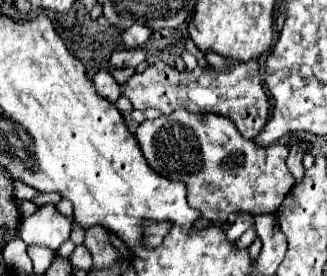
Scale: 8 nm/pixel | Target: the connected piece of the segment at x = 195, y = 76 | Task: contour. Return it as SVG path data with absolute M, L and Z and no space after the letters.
M227 59L227 69L217 71L213 67L203 69L197 67L193 71L177 71L175 67L169 67L165 63L149 65L143 73L135 73L123 87L121 93L127 95L135 109L145 111L149 107L159 109L163 115L171 115L177 109L187 109L191 113L217 113L235 123L239 133L243 137L253 139L259 129L269 119L269 97L261 83L259 65L255 59L241 63Z

